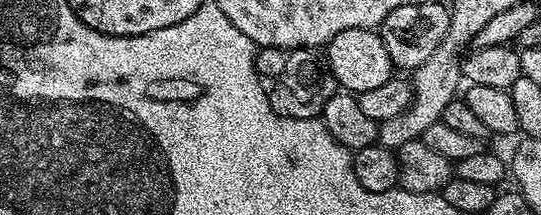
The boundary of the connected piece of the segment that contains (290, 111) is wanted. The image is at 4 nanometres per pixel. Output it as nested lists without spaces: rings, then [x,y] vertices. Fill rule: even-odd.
[[[261,48],[256,53],[257,71],[267,81],[269,103],[279,115],[313,120],[327,101],[337,95],[337,80],[322,61],[317,61],[317,54],[307,48]]]

